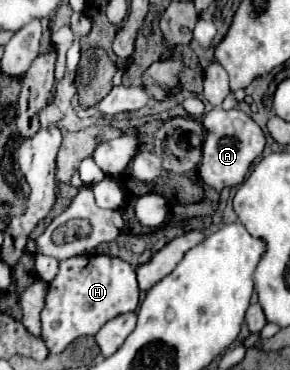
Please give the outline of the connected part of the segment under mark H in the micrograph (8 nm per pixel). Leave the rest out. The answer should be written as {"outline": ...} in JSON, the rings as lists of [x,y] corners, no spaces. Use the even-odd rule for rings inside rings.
{"outline":[[[81,255],[59,263],[59,273],[49,283],[45,309],[41,313],[41,337],[51,353],[61,353],[73,339],[97,335],[97,331],[113,317],[135,311],[139,305],[139,285],[135,269],[115,257]]]}

